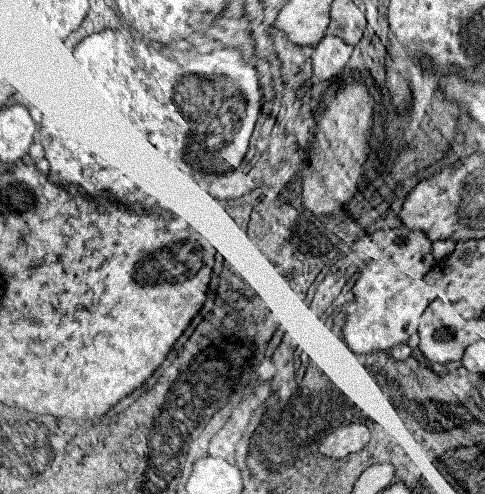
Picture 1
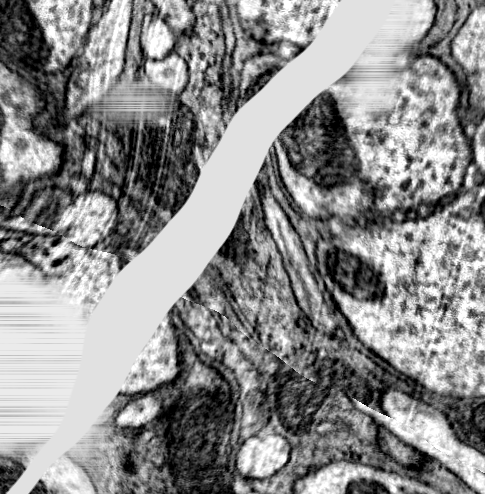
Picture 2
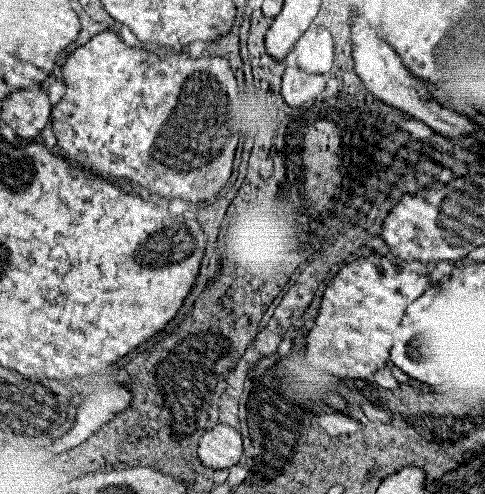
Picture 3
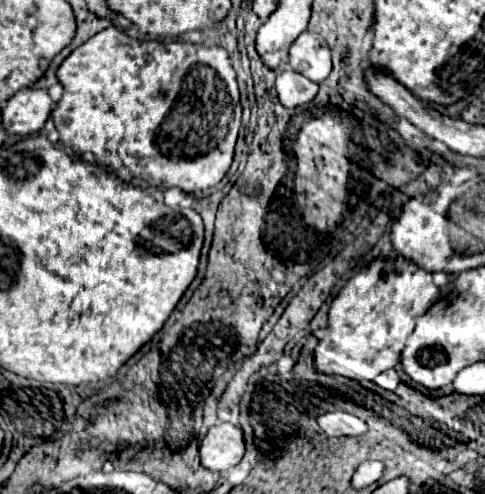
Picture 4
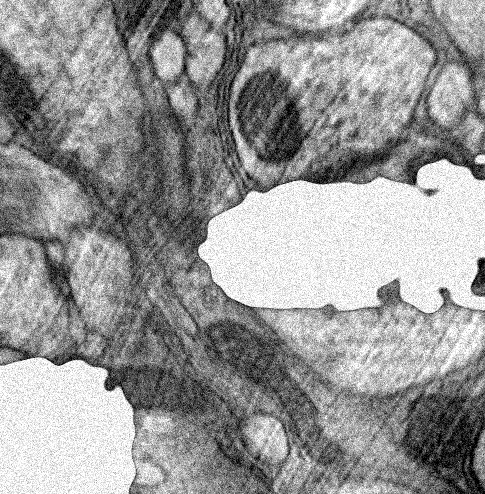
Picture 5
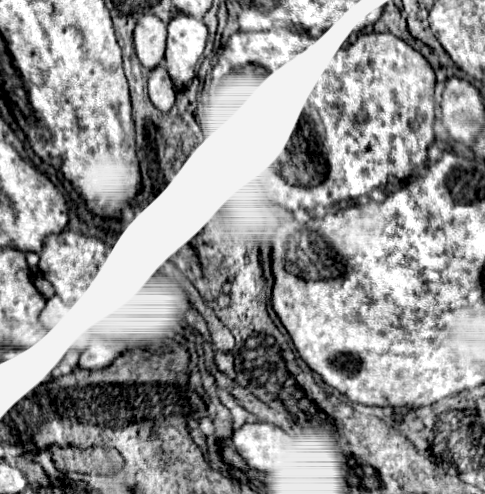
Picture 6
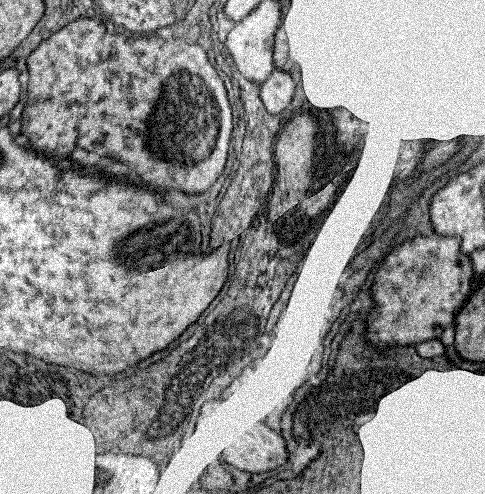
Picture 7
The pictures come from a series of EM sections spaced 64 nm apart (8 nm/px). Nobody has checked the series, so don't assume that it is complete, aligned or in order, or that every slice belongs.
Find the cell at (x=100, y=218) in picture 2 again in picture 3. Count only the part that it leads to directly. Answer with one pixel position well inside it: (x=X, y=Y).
(x=414, y=230)

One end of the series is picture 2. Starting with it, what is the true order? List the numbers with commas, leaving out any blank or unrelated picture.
2, 3, 4, 1, 7, 5, 6

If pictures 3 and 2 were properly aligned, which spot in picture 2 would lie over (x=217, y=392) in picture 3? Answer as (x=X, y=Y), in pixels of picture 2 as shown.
(x=266, y=398)

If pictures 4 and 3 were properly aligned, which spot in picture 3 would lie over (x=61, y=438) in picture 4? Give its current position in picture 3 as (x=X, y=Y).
(x=58, y=438)

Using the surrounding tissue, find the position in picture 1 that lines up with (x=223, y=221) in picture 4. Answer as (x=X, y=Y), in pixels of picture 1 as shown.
(x=253, y=229)

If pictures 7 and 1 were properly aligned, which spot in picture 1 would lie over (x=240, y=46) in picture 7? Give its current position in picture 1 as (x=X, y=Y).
(x=292, y=23)

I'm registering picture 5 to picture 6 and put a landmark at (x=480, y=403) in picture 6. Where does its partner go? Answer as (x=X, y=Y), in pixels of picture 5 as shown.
(x=454, y=392)

